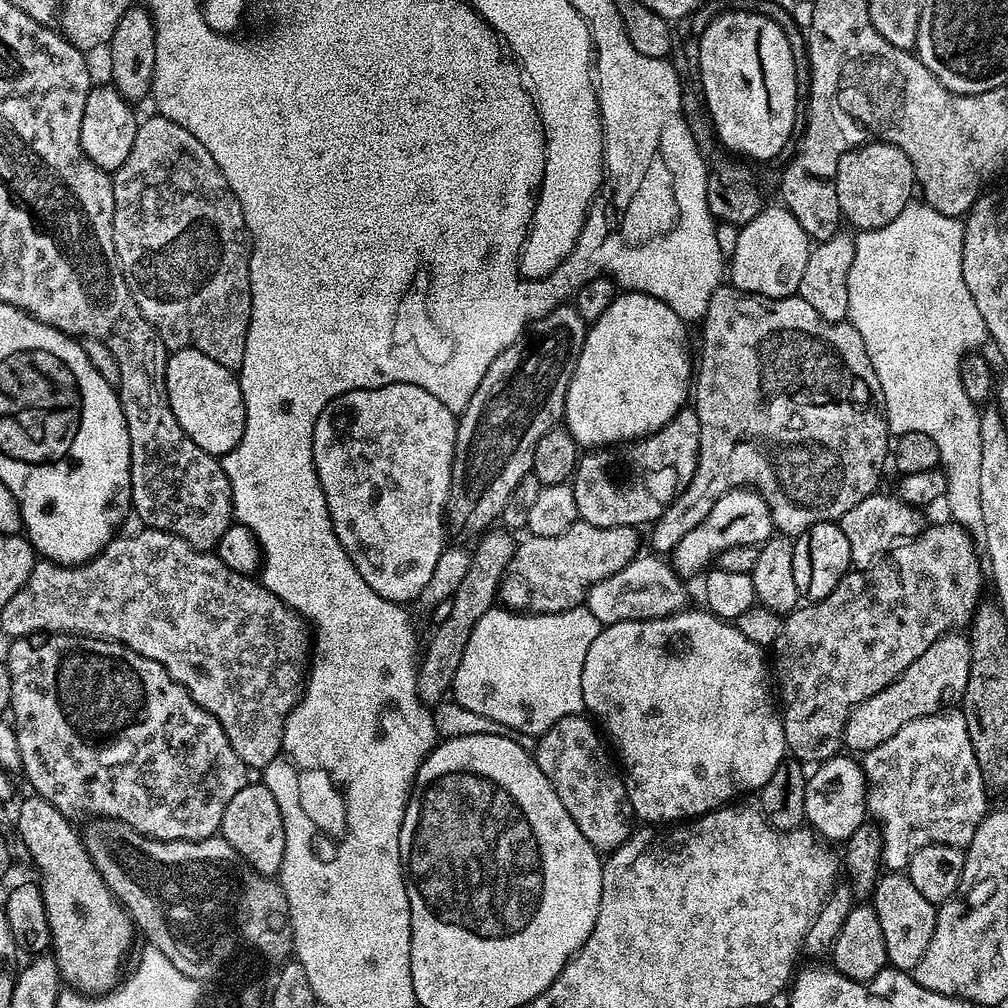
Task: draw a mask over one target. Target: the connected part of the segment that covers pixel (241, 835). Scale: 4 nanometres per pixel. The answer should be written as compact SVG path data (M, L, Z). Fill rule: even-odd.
M250 782L234 798L230 798L230 806L226 806L226 814L222 814L219 835L224 837L230 846L254 870L264 876L275 877L282 866L282 858L286 854L286 834L282 814L278 810L278 802L274 802L274 794L262 782Z

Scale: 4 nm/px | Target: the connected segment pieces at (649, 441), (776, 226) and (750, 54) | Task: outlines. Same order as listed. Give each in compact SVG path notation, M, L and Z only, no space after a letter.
M685 406L681 408L678 414L674 414L674 418L670 418L670 422L666 422L666 426L662 426L657 432L652 433L651 436L645 436L642 440L625 442L619 446L600 446L587 454L581 455L580 462L576 465L576 475L570 481L574 490L574 502L578 502L580 520L590 526L602 526L603 528L636 528L641 526L640 524L645 524L645 526L651 525L676 501L678 494L682 494L682 490L690 482L690 478L694 478L699 449L700 427L698 426L698 414L695 407Z
M783 206L765 207L739 231L738 246L730 258L731 287L766 298L797 295L810 251L808 235L802 230L798 218Z
M763 11L756 12L724 12L716 16L704 28L700 36L700 45L696 48L696 60L700 63L700 88L704 91L704 104L708 107L708 116L716 127L716 136L732 152L741 152L748 160L772 160L788 144L792 131L796 128L796 99L798 93L794 82L794 54L790 54L790 42L786 42L786 34Z

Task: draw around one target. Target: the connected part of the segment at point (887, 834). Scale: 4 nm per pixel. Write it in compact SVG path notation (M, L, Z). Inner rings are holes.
M941 710L906 722L902 730L894 734L894 738L886 738L882 746L874 746L869 752L863 753L862 767L864 777L868 779L866 812L880 829L884 843L880 859L885 869L907 869L910 858L922 850L922 846L949 844L964 848L972 841L974 830L990 811L990 796L970 742L966 718L960 710Z

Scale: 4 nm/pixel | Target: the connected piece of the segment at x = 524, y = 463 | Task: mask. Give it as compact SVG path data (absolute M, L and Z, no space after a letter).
M565 302L557 304L552 311L539 320L533 320L530 328L531 331L536 331L533 336L525 335L498 354L498 358L494 358L482 382L478 383L478 390L470 398L466 410L459 413L452 485L448 491L446 509L446 524L451 531L453 528L456 532L465 532L466 535L475 537L491 529L499 521L502 510L506 506L506 498L514 494L514 486L518 486L518 482L522 482L522 478L526 478L531 473L534 446L538 446L538 438L542 438L546 430L557 427L563 421L566 394L576 363L582 354L589 325L571 303Z

